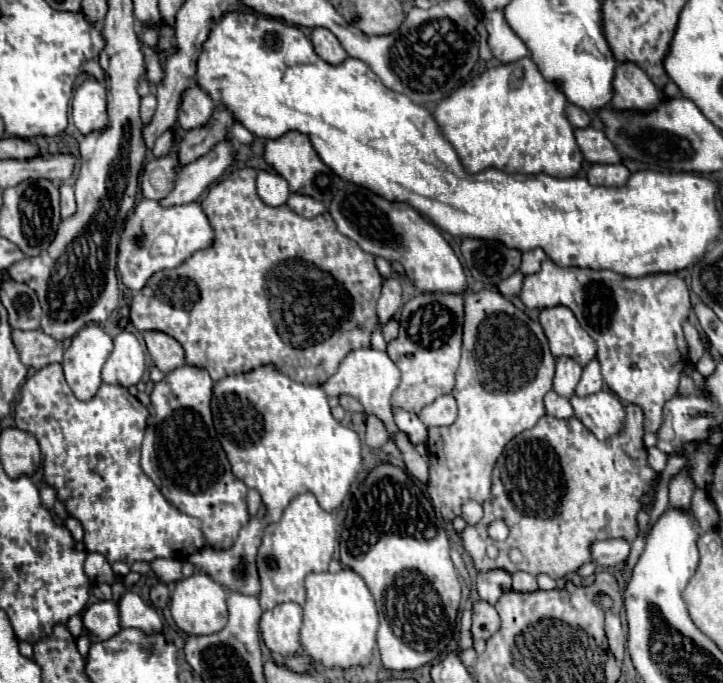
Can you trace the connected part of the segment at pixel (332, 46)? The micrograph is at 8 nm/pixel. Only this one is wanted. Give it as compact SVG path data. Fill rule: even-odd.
M316 28L314 32L312 32L312 44L314 44L314 50L316 50L316 54L324 60L324 62L328 62L328 64L334 64L334 66L338 66L338 64L342 64L346 58L348 58L348 54L346 54L346 50L342 48L342 44L336 40L336 36L330 32L330 30L326 30L326 28Z

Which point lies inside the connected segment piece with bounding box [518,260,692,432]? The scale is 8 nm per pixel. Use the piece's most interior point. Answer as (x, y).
(637, 322)

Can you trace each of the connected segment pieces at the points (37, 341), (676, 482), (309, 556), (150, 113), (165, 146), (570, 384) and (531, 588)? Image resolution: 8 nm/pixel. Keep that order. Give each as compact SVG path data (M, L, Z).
M12 330L12 342L28 368L40 370L48 364L62 362L62 342L48 338L42 330Z
M682 470L672 482L670 482L670 508L676 510L688 510L690 508L690 498L694 492L694 482L688 478L688 474Z
M312 494L296 496L282 514L282 520L270 524L264 532L262 544L258 548L258 574L260 574L260 606L270 610L282 602L304 604L306 592L302 596L302 582L310 572L328 572L336 548L336 526L334 518L324 512Z
M148 94L142 98L142 104L140 104L140 116L142 116L142 122L147 125L151 122L156 112L156 96L154 94Z
M166 130L166 132L156 140L156 144L154 144L154 148L152 148L152 154L154 154L154 156L164 156L164 154L168 154L168 152L172 150L172 144L174 144L174 132L172 132L172 130Z
M560 356L556 360L556 376L554 376L554 390L564 396L564 398L572 398L576 384L580 382L582 376L582 366L578 362L574 362L572 358Z
M516 572L516 574L512 574L512 590L516 590L516 592L536 592L538 590L536 578L528 572Z

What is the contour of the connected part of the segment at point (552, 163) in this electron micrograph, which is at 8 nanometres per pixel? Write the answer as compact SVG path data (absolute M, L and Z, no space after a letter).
M524 56L510 64L492 66L484 70L478 78L464 82L456 92L452 92L436 106L434 118L444 138L448 138L448 142L458 152L464 170L468 172L480 172L484 168L496 166L498 170L504 172L518 172L518 174L544 172L554 178L572 178L580 170L584 158L576 144L574 126L566 116L566 106L568 100L564 92L558 88L558 84L546 80L540 74L534 60L530 56Z

